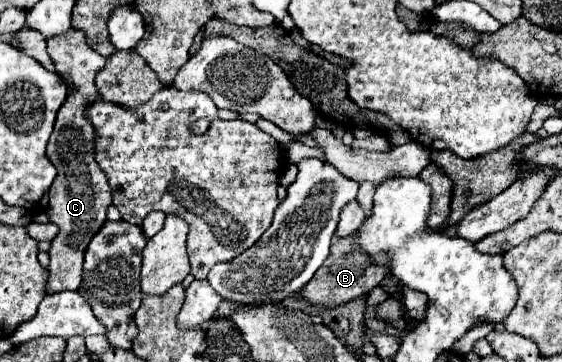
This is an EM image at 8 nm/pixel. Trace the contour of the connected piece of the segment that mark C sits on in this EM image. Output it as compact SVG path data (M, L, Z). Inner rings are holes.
M68 29L58 37L48 37L46 45L48 55L54 61L56 73L64 81L72 81L72 89L58 111L46 151L48 159L58 171L58 177L50 187L50 205L46 209L48 219L60 227L60 233L54 237L52 247L48 251L50 265L46 293L52 295L58 291L76 291L80 287L84 251L94 233L106 221L106 209L112 203L112 189L108 185L106 173L102 173L102 167L94 159L94 127L86 117L88 107L102 99L98 95L94 79L100 73L102 65L106 65L106 59L94 49L90 49L90 45L86 43L86 33L82 33L80 29Z

